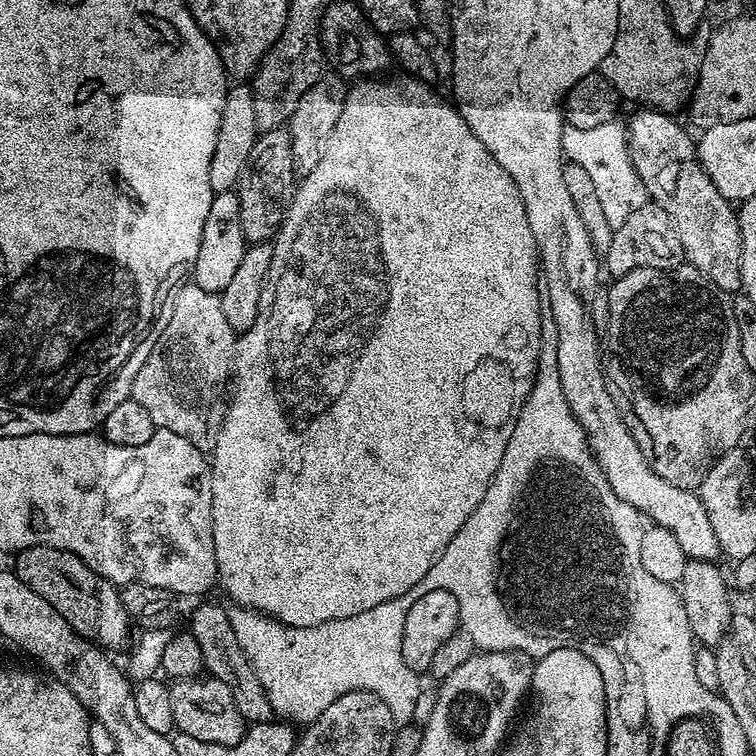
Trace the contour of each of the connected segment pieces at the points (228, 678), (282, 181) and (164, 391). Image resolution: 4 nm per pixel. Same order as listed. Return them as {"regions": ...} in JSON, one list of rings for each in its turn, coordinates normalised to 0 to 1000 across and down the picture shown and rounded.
{"regions":[[[[265,799],[254,810],[251,835],[257,849],[262,849],[262,860],[267,860],[267,876],[274,893],[304,907],[304,918],[310,918],[310,934],[315,934],[324,954],[345,958],[361,951],[362,943],[336,881],[325,870],[310,839],[310,828],[304,823],[302,811],[303,806],[295,804],[291,799]]],[[[366,167],[345,173],[310,250],[323,315],[328,323],[347,323],[364,313],[370,304],[370,295],[376,292],[376,280],[386,266],[386,255],[390,254],[393,242],[386,179],[381,176],[380,168]]],[[[257,373],[239,374],[231,382],[221,418],[217,435],[216,429],[210,435],[212,446],[200,451],[196,472],[187,479],[180,499],[173,499],[173,528],[193,537],[208,566],[241,574],[262,597],[275,601],[283,587],[279,570],[270,569],[271,557],[283,532],[288,501],[299,484],[306,483],[313,446],[304,426],[299,426],[299,415],[294,415],[290,390],[267,384]]]]}

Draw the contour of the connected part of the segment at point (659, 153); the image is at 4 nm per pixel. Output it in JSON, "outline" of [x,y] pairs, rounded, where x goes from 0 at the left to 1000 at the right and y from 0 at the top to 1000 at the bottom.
{"outline":[[[847,146],[847,149],[844,149],[836,160],[829,160],[828,181],[831,184],[831,208],[835,210],[835,217],[839,220],[840,228],[845,233],[845,238],[849,241],[851,249],[856,253],[861,269],[874,272],[876,278],[881,278],[893,294],[894,307],[898,310],[898,319],[902,320],[905,344],[914,351],[915,354],[929,361],[929,364],[935,368],[937,373],[946,377],[954,386],[968,389],[978,385],[983,380],[983,376],[980,373],[980,312],[978,307],[979,300],[975,296],[976,283],[970,275],[967,266],[955,262],[955,257],[950,255],[950,249],[944,246],[939,239],[938,233],[929,225],[925,212],[921,208],[919,184],[917,181],[913,183],[909,172],[894,160],[894,156],[890,156],[882,148],[870,148],[866,146]]]}

